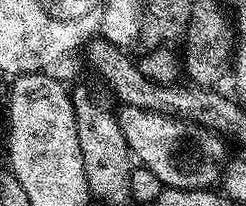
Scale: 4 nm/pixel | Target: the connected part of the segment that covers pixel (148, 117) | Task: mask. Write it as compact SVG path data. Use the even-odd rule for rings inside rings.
M123 105L117 111L117 117L131 155L148 167L165 189L207 190L221 181L228 159L225 139L217 132L175 116L132 106Z

